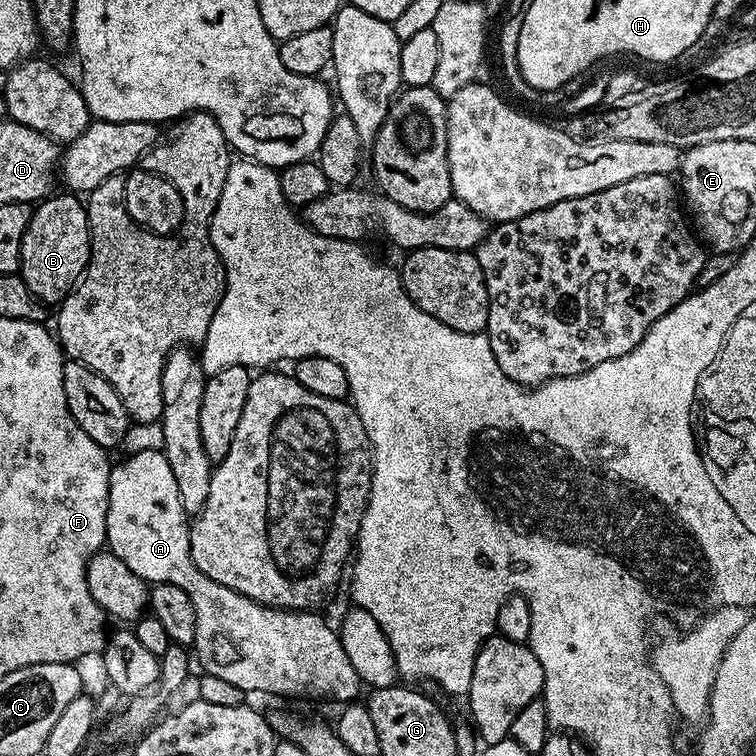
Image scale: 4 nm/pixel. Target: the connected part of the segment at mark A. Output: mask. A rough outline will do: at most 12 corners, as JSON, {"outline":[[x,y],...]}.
{"outline":[[163,451],[113,467],[107,551],[190,594],[194,656],[245,694],[359,697],[397,683],[374,614],[339,640],[194,566]]}

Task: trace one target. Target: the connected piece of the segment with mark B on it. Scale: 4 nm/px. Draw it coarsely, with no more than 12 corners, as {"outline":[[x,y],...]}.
{"outline":[[76,194],[32,209],[19,276],[45,306],[80,283],[92,254]]}

